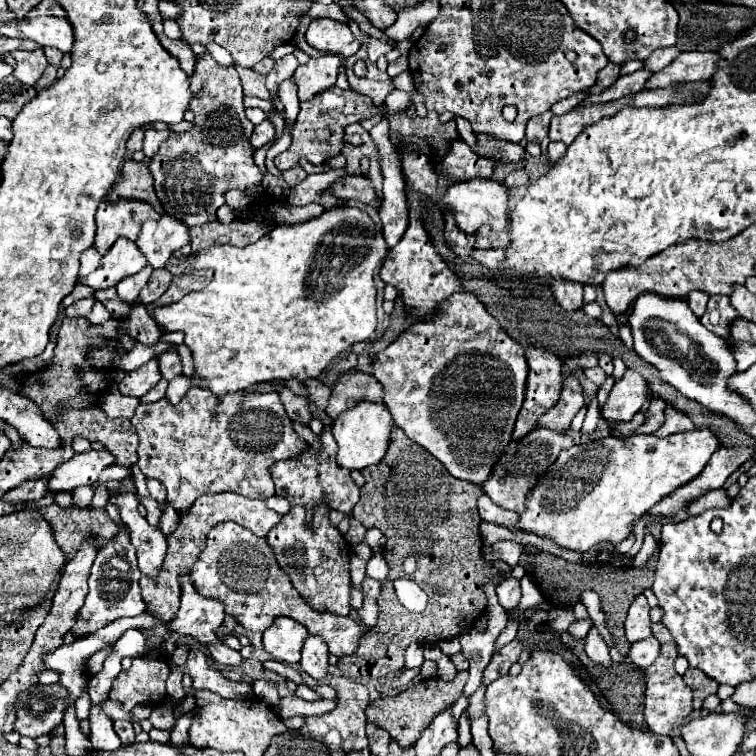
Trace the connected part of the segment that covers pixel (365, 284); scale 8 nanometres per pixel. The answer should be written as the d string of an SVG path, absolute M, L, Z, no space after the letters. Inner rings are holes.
M332 208L326 210L322 216L312 218L304 224L296 224L296 226L276 226L274 230L270 230L264 238L260 238L254 244L248 244L244 248L236 248L236 246L214 246L210 250L200 252L200 260L214 260L212 268L214 268L214 278L212 282L200 290L200 292L192 292L188 296L184 296L180 302L174 302L170 306L164 308L154 308L154 318L158 324L164 326L164 330L168 332L184 332L184 344L192 350L194 354L194 368L196 374L192 376L202 378L204 386L208 386L208 390L212 390L216 396L228 394L228 392L238 392L238 390L246 390L252 384L258 382L270 382L270 380L290 380L290 378L300 378L300 380L310 380L310 378L318 378L320 372L340 354L344 354L348 348L352 348L356 342L366 340L374 330L376 330L376 284L374 284L374 274L380 270L380 266L384 264L384 258L388 256L388 244L384 242L382 230L378 228L374 232L374 220L362 212L360 208Z

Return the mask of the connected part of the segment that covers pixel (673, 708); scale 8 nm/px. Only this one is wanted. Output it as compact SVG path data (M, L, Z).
M662 622L652 624L652 632L660 640L662 646L660 646L660 656L656 658L656 662L646 668L646 700L644 700L646 708L644 708L644 718L646 718L646 724L650 726L652 732L670 736L674 726L680 726L680 722L694 710L692 708L692 692L688 690L688 686L684 686L682 676L674 670L674 660L678 656L678 650L676 650L676 642L672 642L672 634L668 634L668 630L666 630L666 626Z

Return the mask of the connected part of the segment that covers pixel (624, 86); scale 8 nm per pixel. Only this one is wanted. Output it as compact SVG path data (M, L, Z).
M642 68L634 74L628 74L628 76L620 76L616 80L616 88L610 86L608 90L602 90L600 94L590 94L586 100L582 100L580 104L592 104L592 102L610 102L612 98L624 98L628 94L638 94L642 88L644 88L644 82L652 76L650 70Z

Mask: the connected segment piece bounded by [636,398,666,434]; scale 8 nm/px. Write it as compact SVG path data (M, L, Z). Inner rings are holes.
M652 398L650 400L650 408L646 412L646 422L636 432L640 432L640 434L652 434L654 430L658 430L658 426L664 422L664 414L662 414L664 406L666 406L664 400Z

